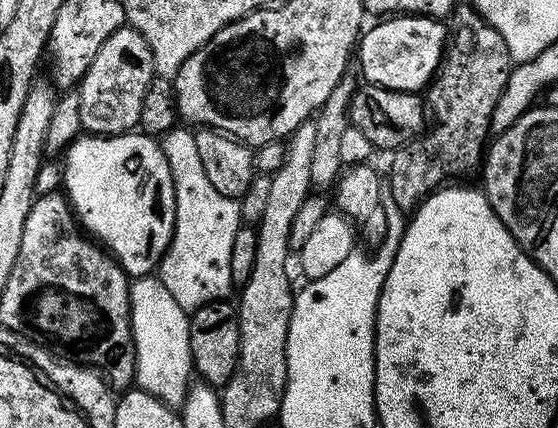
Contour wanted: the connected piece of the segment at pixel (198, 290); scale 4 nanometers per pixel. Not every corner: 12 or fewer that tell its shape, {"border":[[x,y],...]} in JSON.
{"border":[[166,136],[176,227],[157,278],[187,313],[229,297],[241,205]]}

